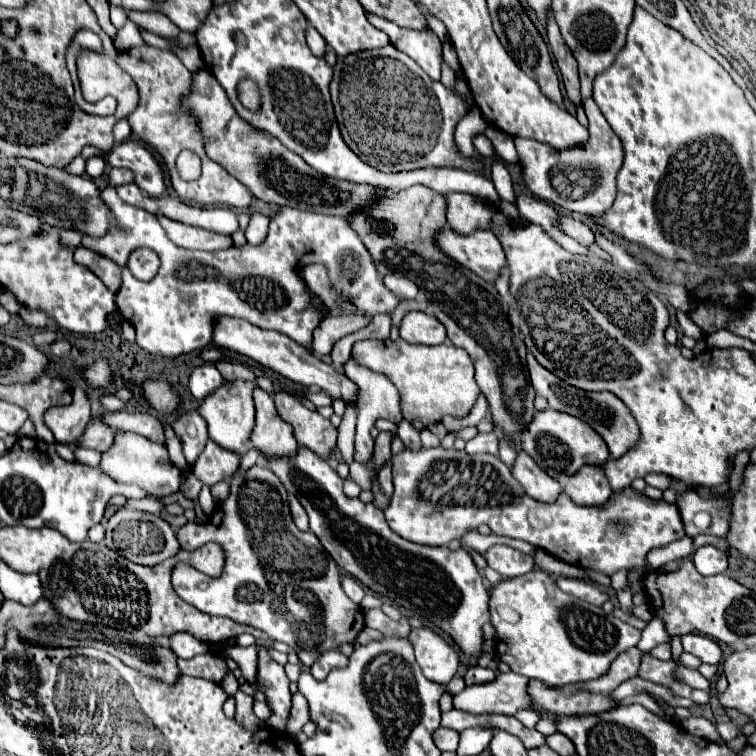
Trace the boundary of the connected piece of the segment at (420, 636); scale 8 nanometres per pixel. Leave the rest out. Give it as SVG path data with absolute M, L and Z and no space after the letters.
M412 629L408 635L416 651L416 661L422 667L424 677L434 683L448 685L458 669L458 653L432 629Z

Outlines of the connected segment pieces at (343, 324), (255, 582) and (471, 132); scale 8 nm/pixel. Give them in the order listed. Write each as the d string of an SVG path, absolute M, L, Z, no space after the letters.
M362 313L336 315L336 317L322 319L322 323L314 329L314 353L316 355L330 355L336 341L366 327L370 321L372 321L372 317L364 317Z
M254 465L246 473L236 473L232 479L230 495L214 511L206 525L186 523L178 533L180 547L186 551L194 551L206 543L218 543L224 549L226 563L218 578L200 573L186 563L176 565L172 571L171 581L174 591L190 605L198 607L210 615L224 615L238 623L252 625L270 635L272 641L284 641L292 645L300 663L310 669L320 653L338 649L344 643L350 643L364 629L364 615L360 605L352 603L340 587L340 571L332 557L322 549L318 537L312 531L298 531L290 517L288 495L284 491L282 481L266 467Z
M476 105L468 111L468 115L458 123L456 127L456 145L458 149L464 153L464 155L472 155L474 153L474 145L472 145L472 139L474 135L486 131L488 123L484 121L480 109L476 109Z

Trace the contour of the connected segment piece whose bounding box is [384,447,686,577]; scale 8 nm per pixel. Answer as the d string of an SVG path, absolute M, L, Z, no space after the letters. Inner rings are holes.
M442 447L422 449L422 451L406 449L398 453L396 457L392 457L392 463L394 463L392 467L394 495L392 495L392 503L388 505L388 513L384 511L384 515L388 515L386 521L400 537L420 543L420 545L448 545L452 539L460 539L466 529L486 523L496 535L506 535L512 539L528 541L544 549L546 553L554 555L560 561L612 577L620 569L642 567L648 551L666 547L686 537L678 505L666 503L664 499L654 501L650 497L644 497L644 493L634 491L632 487L612 493L612 501L608 501L602 507L580 507L574 501L570 501L570 497L564 493L558 497L556 503L546 505L546 503L530 499L520 487L520 483L512 477L510 469L494 455L468 455L466 451L442 449ZM422 479L434 479L434 487L440 493L436 503L432 503L422 493Z

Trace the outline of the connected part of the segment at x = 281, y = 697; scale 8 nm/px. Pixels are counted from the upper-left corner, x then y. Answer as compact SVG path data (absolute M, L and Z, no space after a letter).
M260 647L260 655L258 655L256 689L266 695L266 703L270 707L270 717L266 721L266 727L272 727L278 733L288 735L286 725L292 709L290 679L286 677L284 667L268 657L264 647Z

